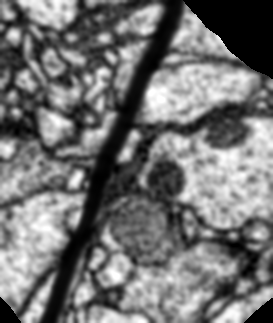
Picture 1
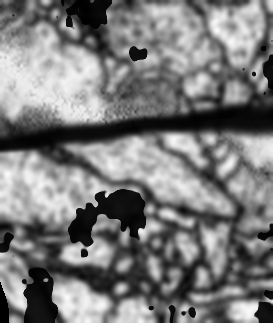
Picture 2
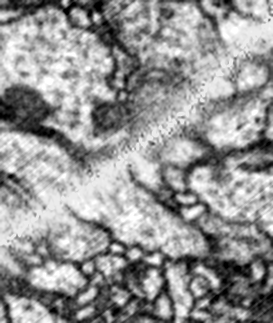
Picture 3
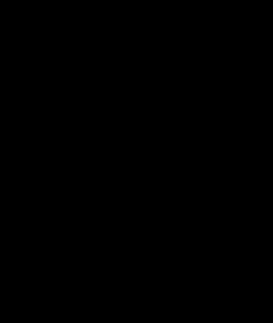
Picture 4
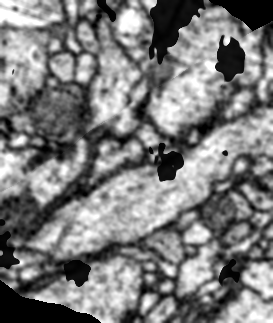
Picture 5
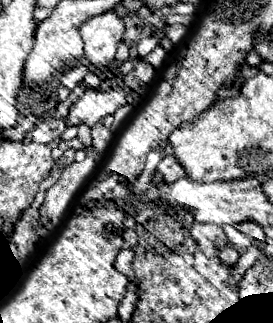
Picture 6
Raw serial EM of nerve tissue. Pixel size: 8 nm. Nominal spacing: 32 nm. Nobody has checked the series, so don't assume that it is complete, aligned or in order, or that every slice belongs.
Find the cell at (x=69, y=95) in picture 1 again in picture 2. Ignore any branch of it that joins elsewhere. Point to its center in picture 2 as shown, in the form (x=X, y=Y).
(x=185, y=249)

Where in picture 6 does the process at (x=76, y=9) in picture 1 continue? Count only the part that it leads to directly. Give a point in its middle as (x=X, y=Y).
(x=102, y=35)

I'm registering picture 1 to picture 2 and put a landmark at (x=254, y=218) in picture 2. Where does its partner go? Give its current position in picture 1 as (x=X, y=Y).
(x=29, y=162)

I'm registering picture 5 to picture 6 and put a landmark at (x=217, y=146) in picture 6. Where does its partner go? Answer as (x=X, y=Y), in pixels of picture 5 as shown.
(x=181, y=101)

